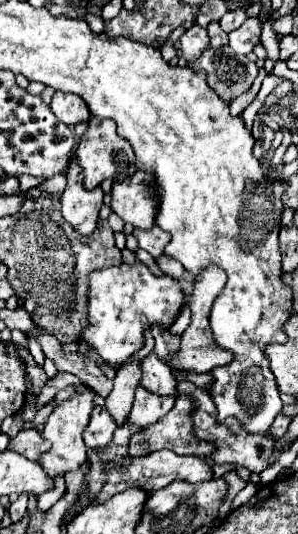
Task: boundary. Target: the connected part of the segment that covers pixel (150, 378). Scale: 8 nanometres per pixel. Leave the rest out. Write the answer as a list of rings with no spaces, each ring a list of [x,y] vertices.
[[[149,353],[143,359],[143,377],[141,377],[141,385],[155,395],[177,395],[177,379],[173,375],[173,371],[169,371],[169,367],[155,355]]]

